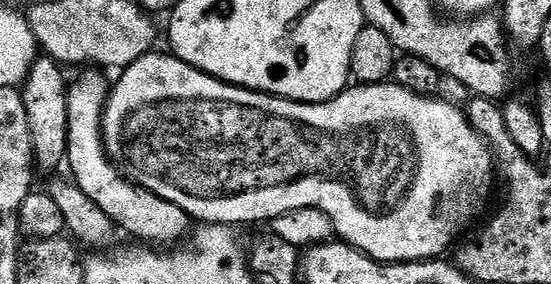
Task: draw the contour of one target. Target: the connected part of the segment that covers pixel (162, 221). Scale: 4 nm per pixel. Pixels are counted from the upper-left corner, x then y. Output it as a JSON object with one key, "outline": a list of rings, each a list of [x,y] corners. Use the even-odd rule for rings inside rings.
{"outline":[[[92,67],[87,70],[89,73],[81,75],[77,81],[73,80],[68,86],[68,156],[66,158],[66,169],[69,169],[71,180],[83,191],[106,215],[110,215],[113,226],[125,229],[132,237],[137,237],[137,242],[151,243],[156,247],[164,247],[167,241],[180,237],[188,229],[190,218],[182,207],[172,205],[166,199],[154,195],[150,190],[133,183],[127,176],[122,175],[115,169],[113,158],[109,157],[104,147],[104,109],[108,105],[108,94],[110,92],[110,81],[103,77],[105,75],[99,68]]]}

